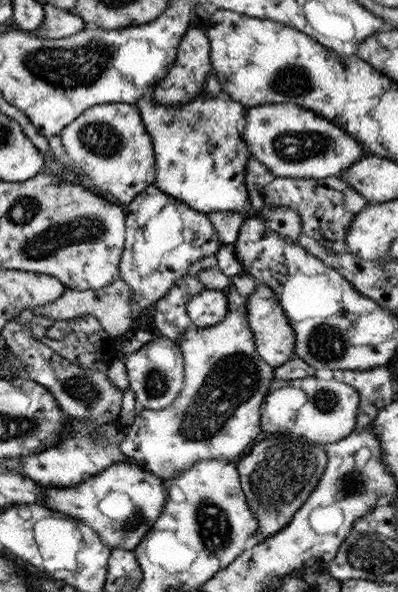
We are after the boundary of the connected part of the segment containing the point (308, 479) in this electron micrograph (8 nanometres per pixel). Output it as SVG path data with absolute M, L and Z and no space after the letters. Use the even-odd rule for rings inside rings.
M282 435L268 436L258 442L254 440L250 452L235 460L246 504L257 520L257 531L253 534L251 543L267 539L288 524L291 516L316 486L326 463L327 456L320 445L300 437L288 438Z

